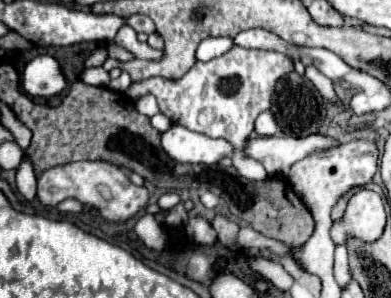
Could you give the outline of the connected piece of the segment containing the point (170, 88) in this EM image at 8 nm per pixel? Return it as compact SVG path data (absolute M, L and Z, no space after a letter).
M233 46L219 58L197 62L181 80L171 82L165 78L147 78L131 82L125 94L133 100L139 100L145 94L153 94L159 102L159 110L175 124L181 124L209 138L227 140L233 146L231 160L237 172L251 180L263 180L267 178L263 164L245 156L245 144L253 134L255 118L271 106L271 90L275 90L275 82L283 78L287 70L293 70L293 64L289 56L281 52L245 50L241 46Z

